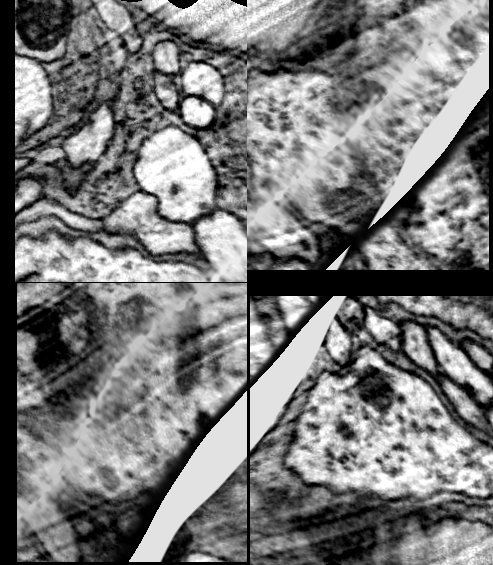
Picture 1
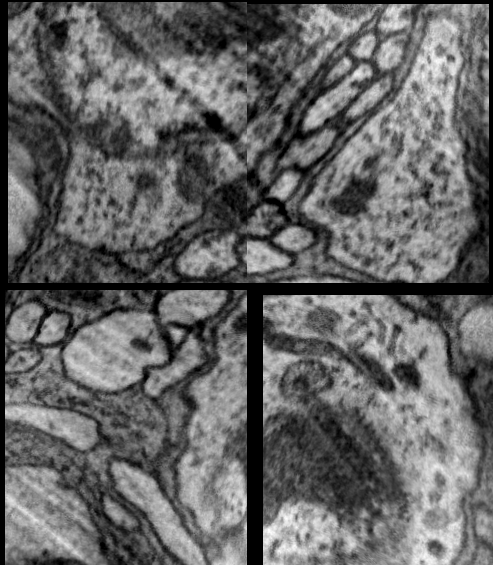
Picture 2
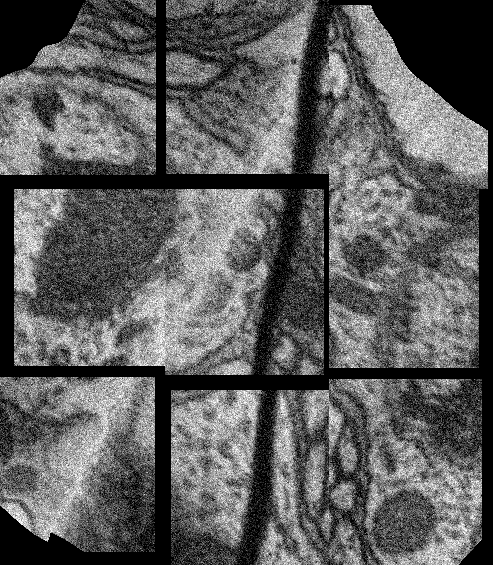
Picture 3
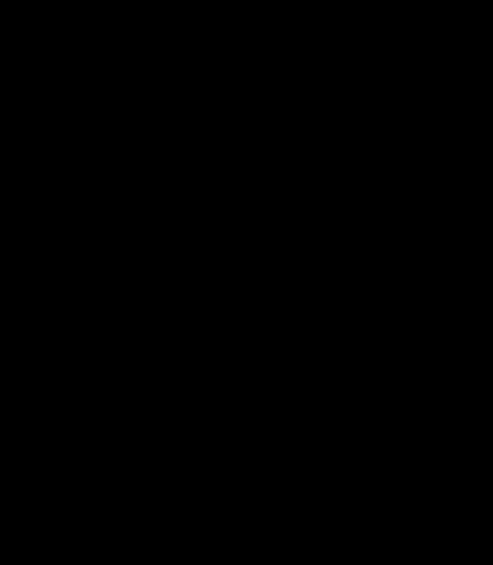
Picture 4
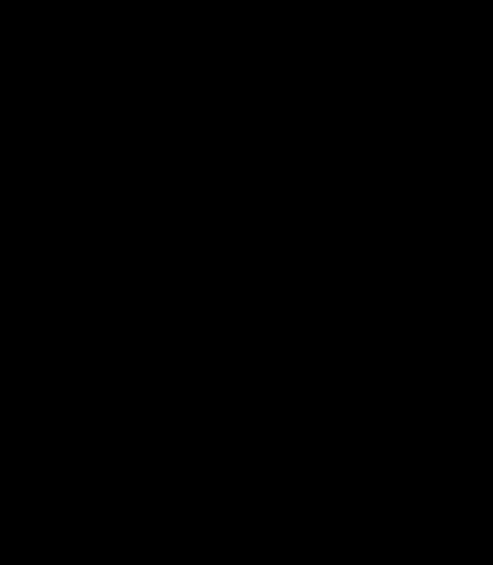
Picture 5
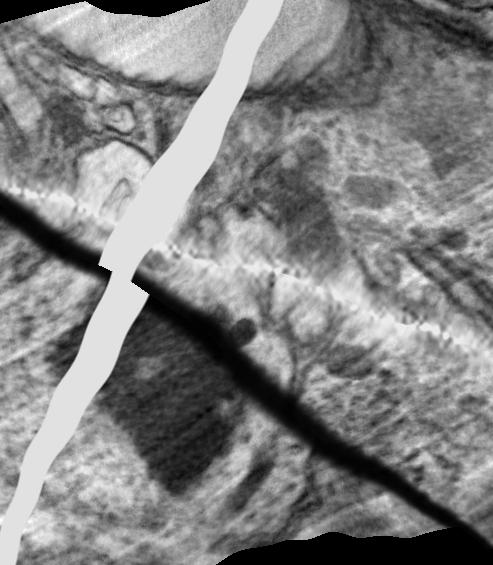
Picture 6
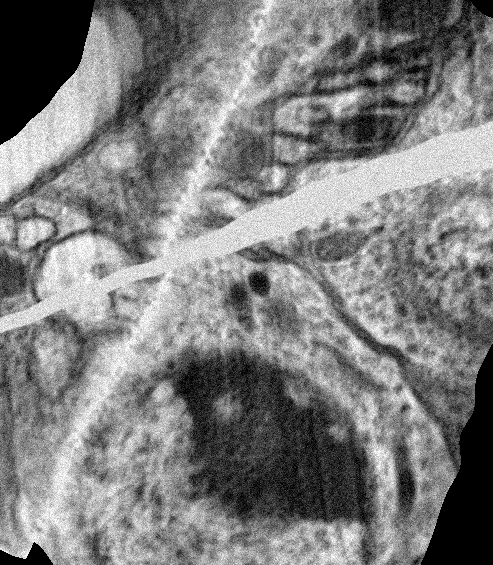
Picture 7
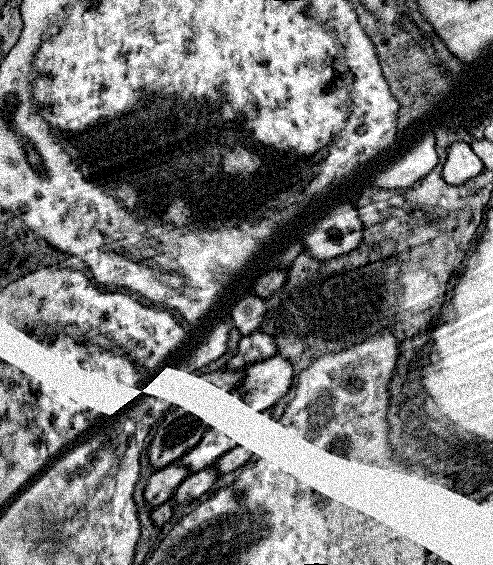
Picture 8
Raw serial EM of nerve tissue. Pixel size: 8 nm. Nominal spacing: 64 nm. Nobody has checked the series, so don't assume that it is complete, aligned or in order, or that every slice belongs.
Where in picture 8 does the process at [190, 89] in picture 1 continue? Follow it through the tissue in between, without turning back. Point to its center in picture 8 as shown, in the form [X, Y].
[492, 154]

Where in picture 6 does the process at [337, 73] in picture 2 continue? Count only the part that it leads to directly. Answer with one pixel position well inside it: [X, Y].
[436, 267]

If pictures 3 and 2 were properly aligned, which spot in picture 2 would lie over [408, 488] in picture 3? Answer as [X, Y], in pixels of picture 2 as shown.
[325, 11]

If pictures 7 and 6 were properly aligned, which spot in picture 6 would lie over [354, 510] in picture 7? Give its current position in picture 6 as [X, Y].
[176, 479]

